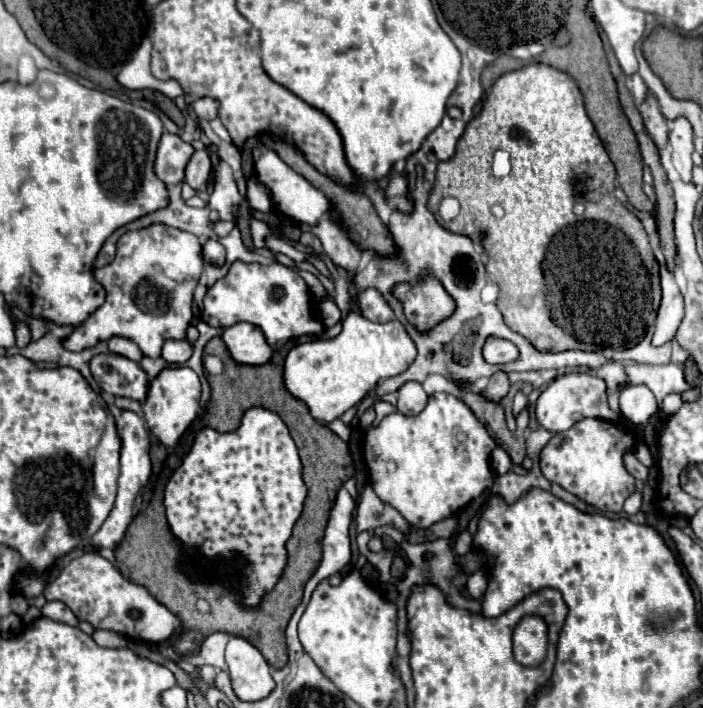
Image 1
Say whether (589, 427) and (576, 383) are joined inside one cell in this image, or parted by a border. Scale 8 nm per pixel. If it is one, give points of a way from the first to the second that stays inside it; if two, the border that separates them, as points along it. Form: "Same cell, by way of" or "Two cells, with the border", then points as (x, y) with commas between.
Two cells, with the border (554, 434), (569, 430), (576, 422), (580, 422), (584, 418), (602, 418), (602, 420), (615, 422)

